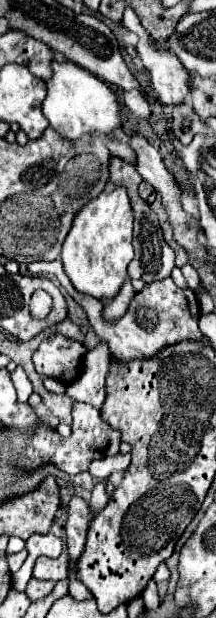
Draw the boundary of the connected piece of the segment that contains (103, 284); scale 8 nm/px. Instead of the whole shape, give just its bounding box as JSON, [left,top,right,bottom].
[61,183,133,299]

